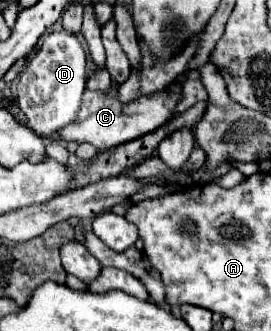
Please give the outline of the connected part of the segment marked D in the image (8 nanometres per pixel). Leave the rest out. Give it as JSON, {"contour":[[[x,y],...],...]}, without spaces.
{"contour":[[[51,32],[43,36],[41,48],[35,50],[17,82],[17,106],[27,118],[27,124],[41,138],[49,138],[59,132],[59,128],[75,122],[81,106],[81,96],[85,90],[85,50],[75,34]]]}

